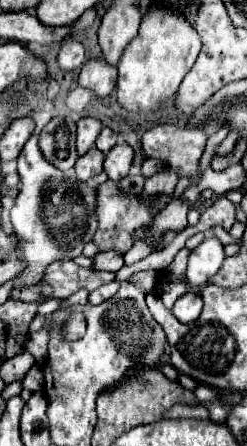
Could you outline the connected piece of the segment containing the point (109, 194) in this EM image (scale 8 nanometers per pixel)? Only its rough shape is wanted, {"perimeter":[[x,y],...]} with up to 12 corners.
{"perimeter":[[99,186],[99,250],[127,252],[153,218],[149,200]]}

